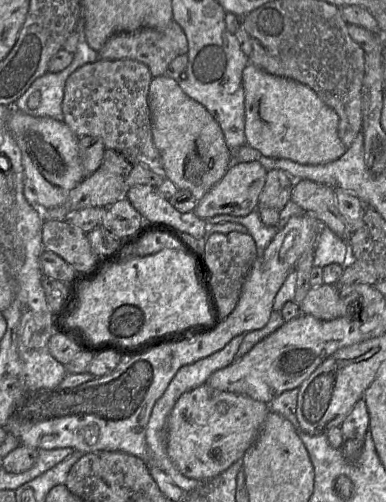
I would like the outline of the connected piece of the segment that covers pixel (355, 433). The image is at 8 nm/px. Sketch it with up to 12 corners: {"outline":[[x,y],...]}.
{"outline":[[364,398],[356,402],[340,426],[340,449],[348,461],[362,452],[369,429]]}

